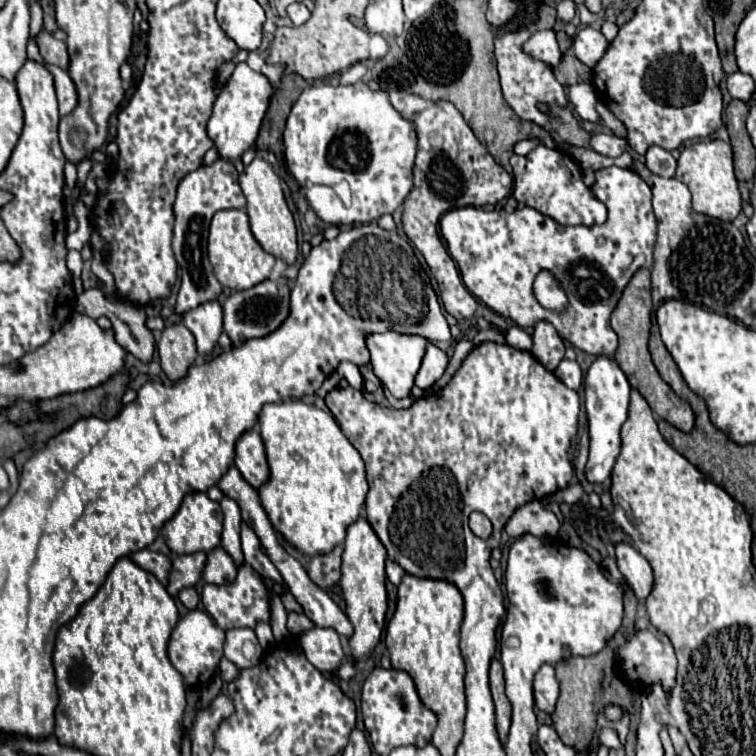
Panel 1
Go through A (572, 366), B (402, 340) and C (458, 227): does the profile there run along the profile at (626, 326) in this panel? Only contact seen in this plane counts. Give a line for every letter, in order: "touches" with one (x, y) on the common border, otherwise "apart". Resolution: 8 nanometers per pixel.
A: apart
B: apart
C: touches (611, 314)

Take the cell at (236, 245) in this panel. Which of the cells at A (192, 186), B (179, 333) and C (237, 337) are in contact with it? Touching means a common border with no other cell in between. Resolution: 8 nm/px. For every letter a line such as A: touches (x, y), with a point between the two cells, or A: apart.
A: touches (208, 233)
B: apart
C: touches (254, 285)

